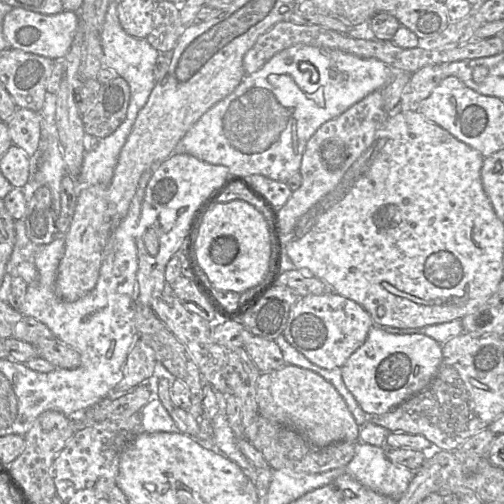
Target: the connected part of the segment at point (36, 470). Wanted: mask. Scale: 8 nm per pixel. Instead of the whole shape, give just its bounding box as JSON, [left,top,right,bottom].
[9,410,76,503]

